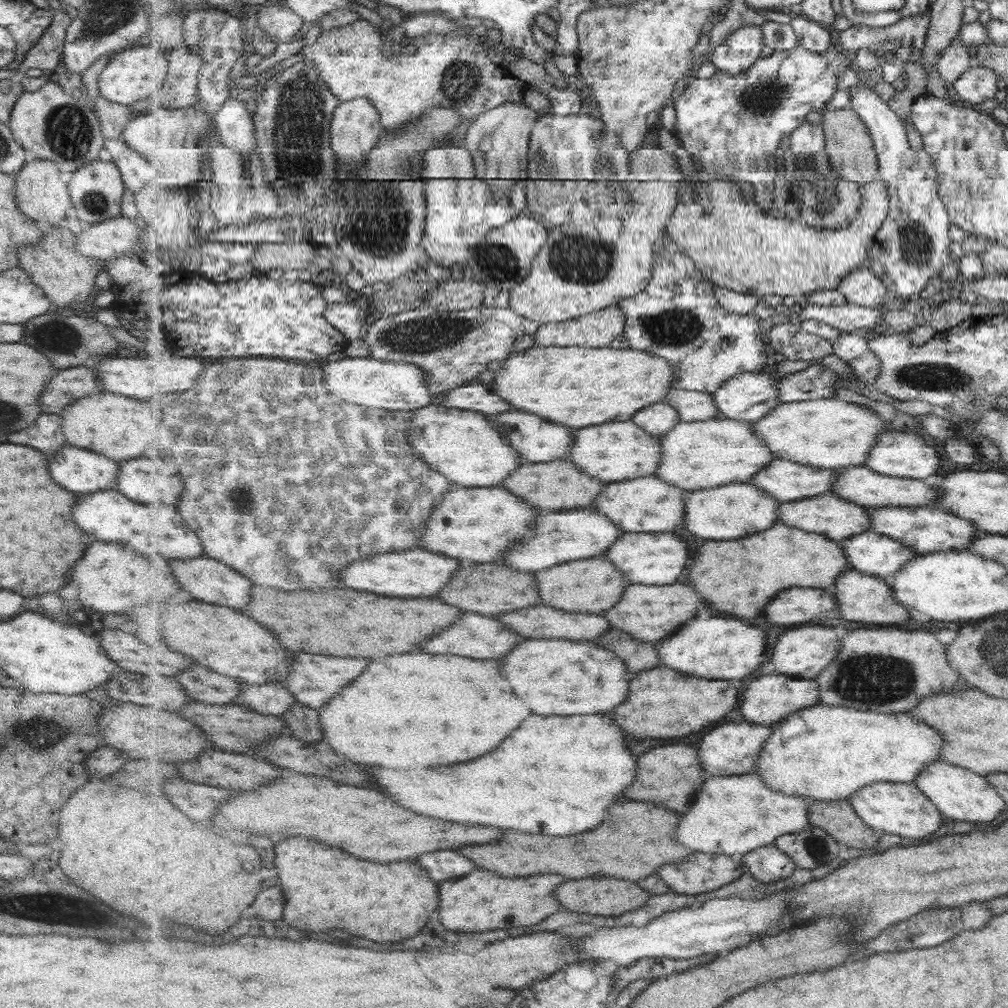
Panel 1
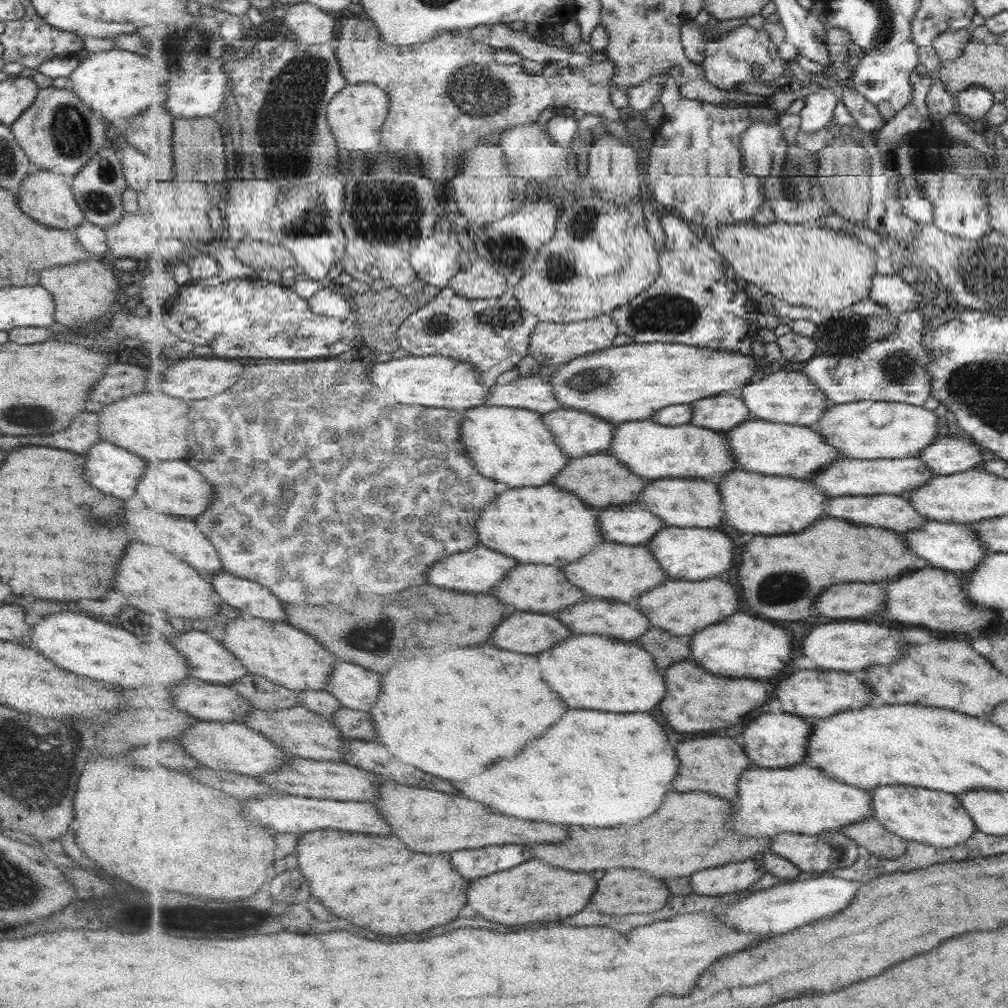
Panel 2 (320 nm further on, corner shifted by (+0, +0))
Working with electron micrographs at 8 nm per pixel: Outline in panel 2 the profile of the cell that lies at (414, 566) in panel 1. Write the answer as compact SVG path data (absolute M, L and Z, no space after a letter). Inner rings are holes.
M478 544L467 552L453 554L443 560L437 561L428 572L428 582L447 590L457 592L471 592L488 594L511 572L519 562L509 555L490 549L488 546Z

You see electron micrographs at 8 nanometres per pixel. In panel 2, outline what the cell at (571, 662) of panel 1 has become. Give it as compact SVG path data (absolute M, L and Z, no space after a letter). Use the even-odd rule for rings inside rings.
M572 633L561 641L559 646L547 650L539 658L545 680L553 684L553 690L565 698L571 708L587 708L587 710L605 710L605 712L649 712L653 710L667 692L665 686L665 668L655 664L655 658L645 647L632 641L618 639L600 634Z

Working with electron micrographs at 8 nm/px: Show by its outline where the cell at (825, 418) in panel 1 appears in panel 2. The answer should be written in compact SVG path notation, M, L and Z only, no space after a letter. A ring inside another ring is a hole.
M874 400L831 404L814 429L842 455L865 460L917 457L940 437L939 416L935 412L903 402Z

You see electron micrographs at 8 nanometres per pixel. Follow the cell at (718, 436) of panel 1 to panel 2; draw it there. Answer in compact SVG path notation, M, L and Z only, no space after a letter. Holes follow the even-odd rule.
M750 418L724 434L736 454L738 466L733 472L755 472L811 481L838 458L845 457L814 427Z

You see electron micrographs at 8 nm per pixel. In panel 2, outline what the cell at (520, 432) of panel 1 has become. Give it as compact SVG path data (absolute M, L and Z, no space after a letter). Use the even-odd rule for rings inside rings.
M562 407L544 414L544 423L569 458L608 452L613 444L615 425L589 412Z

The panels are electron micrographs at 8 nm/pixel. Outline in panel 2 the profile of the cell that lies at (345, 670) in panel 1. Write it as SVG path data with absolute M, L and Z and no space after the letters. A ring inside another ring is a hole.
M337 659L326 690L335 695L343 707L370 712L379 700L383 681L383 676L369 667Z

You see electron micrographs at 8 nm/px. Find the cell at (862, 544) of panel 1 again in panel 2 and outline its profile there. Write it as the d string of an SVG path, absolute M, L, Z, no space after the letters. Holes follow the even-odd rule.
M928 521L927 524L905 533L909 548L929 565L950 573L973 570L989 552L980 541L978 534L966 524Z

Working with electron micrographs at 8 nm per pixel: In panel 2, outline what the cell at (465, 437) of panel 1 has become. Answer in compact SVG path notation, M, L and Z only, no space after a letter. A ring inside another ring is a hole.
M489 405L475 407L464 412L461 432L464 447L477 471L497 482L500 488L548 485L571 459L556 443L552 430L544 423L544 415L531 410Z

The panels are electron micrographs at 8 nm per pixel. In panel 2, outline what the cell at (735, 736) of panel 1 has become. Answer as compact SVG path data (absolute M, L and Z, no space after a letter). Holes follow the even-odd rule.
M763 714L745 730L745 752L755 765L765 768L785 768L808 762L808 744L814 733L814 721L794 714Z

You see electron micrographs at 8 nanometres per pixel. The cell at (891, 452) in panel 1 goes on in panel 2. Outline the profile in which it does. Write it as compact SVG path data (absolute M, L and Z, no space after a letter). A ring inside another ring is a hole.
M964 433L953 437L941 435L917 457L923 459L936 476L963 473L981 462L979 445L967 440Z

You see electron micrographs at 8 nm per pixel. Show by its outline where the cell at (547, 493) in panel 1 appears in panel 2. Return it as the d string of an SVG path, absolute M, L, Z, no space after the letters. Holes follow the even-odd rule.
M603 452L597 454L597 456L585 456L585 457L579 457L579 458L571 458L568 462L568 465L564 468L563 471L561 471L561 474L559 474L555 479L555 483L557 486L560 486L561 488L565 488L565 490L569 490L569 492L572 492L573 494L576 494L583 502L587 502L587 504L593 504L593 508L598 509L599 506L611 506L611 504L623 504L623 502L637 502L637 500L640 500L641 495L644 493L644 490L646 489L646 486L648 485L649 481L646 481L645 478L641 478L641 476L637 476L637 474L633 474L631 470L629 470L629 467L624 463L621 462L618 458L615 458L611 456L608 452Z

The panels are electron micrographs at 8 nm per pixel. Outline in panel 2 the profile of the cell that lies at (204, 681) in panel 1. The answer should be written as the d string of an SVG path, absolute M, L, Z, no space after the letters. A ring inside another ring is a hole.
M251 672L237 680L232 688L244 696L255 709L274 711L302 704L299 691L278 685L264 676Z

